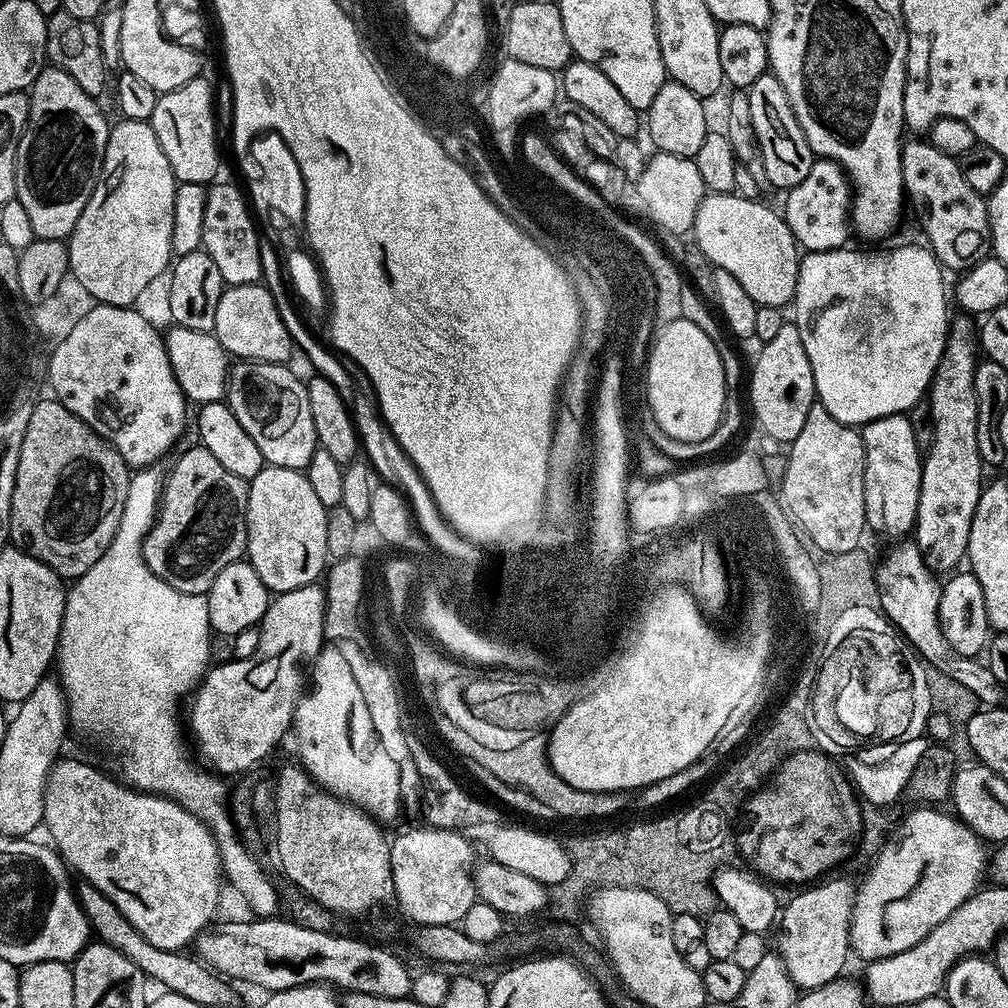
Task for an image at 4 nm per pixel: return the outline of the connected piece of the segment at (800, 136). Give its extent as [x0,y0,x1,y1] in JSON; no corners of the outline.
[747,74,814,190]

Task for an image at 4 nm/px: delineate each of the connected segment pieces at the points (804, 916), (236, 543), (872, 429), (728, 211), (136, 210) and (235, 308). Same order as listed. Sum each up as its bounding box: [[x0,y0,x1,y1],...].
[[779,879,857,990],[144,446,249,595],[863,414,922,542],[691,192,801,309],[66,118,178,308],[214,282,294,365]]

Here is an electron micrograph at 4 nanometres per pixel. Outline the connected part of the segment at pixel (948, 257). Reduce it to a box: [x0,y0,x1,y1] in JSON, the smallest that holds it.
[902,139,992,274]

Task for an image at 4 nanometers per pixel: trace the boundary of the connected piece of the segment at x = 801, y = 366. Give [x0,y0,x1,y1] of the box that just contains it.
[750,322,817,442]

